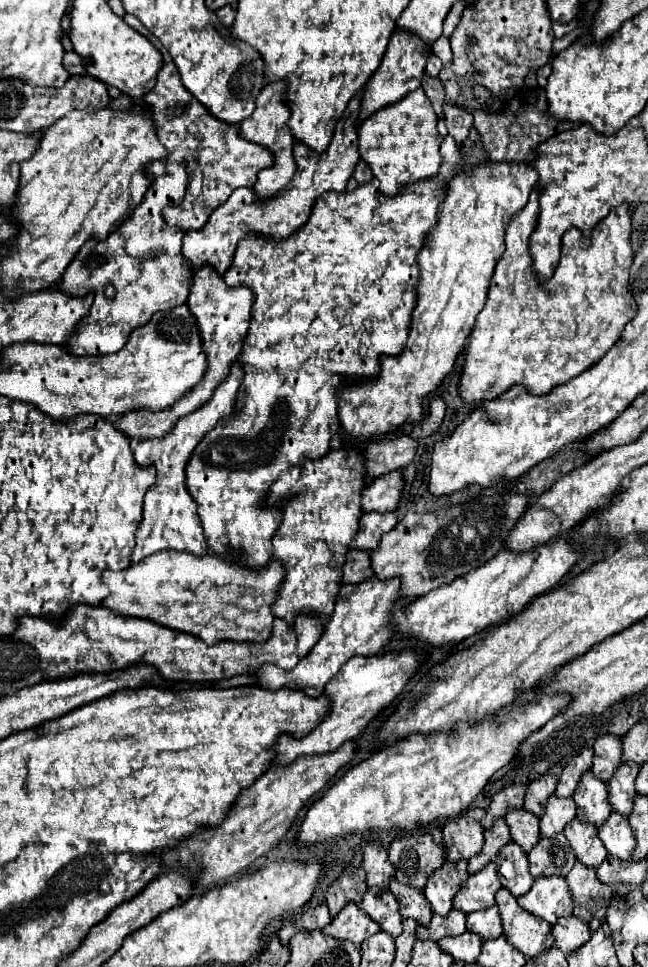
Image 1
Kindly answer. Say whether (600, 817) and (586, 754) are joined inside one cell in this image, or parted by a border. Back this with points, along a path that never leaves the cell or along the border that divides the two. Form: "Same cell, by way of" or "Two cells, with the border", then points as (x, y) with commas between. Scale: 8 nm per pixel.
Two cells, with the border (572, 797), (574, 795), (574, 792), (576, 791), (576, 788), (578, 787), (578, 782), (581, 780), (581, 777), (585, 775), (587, 771), (591, 771)

